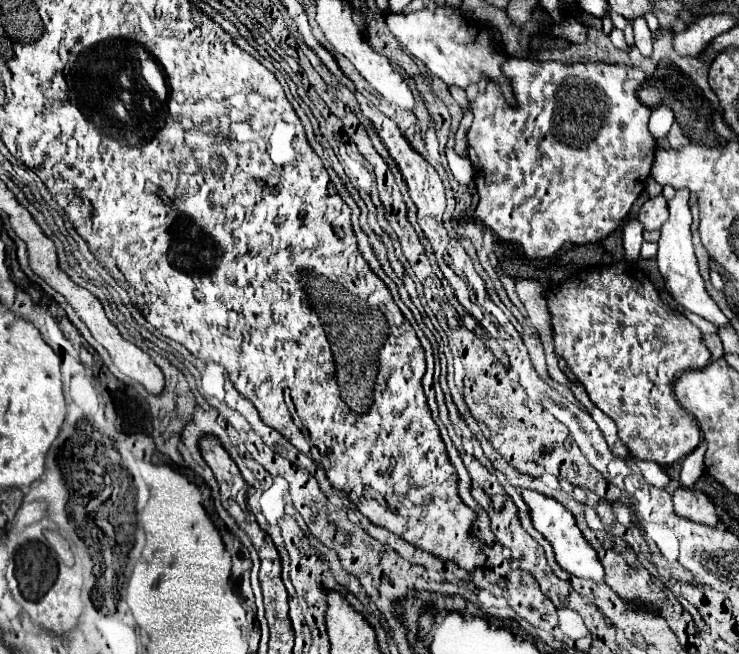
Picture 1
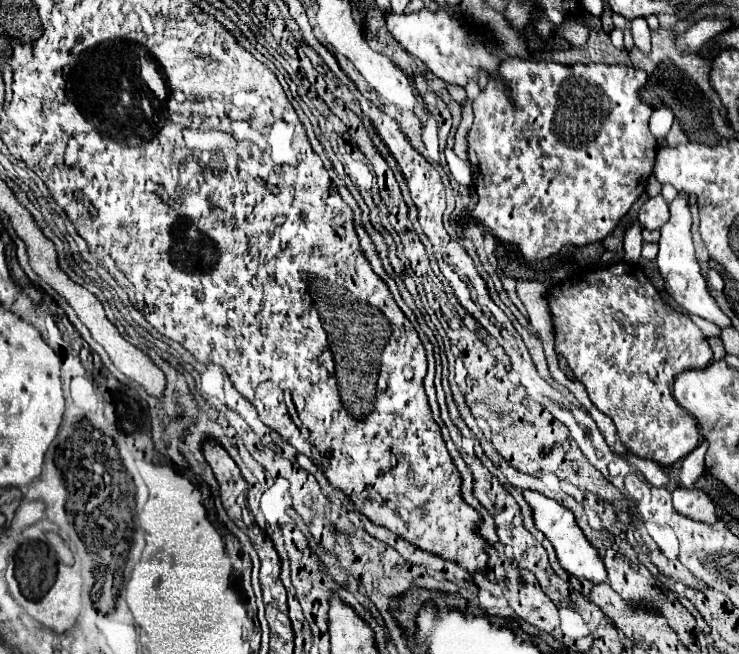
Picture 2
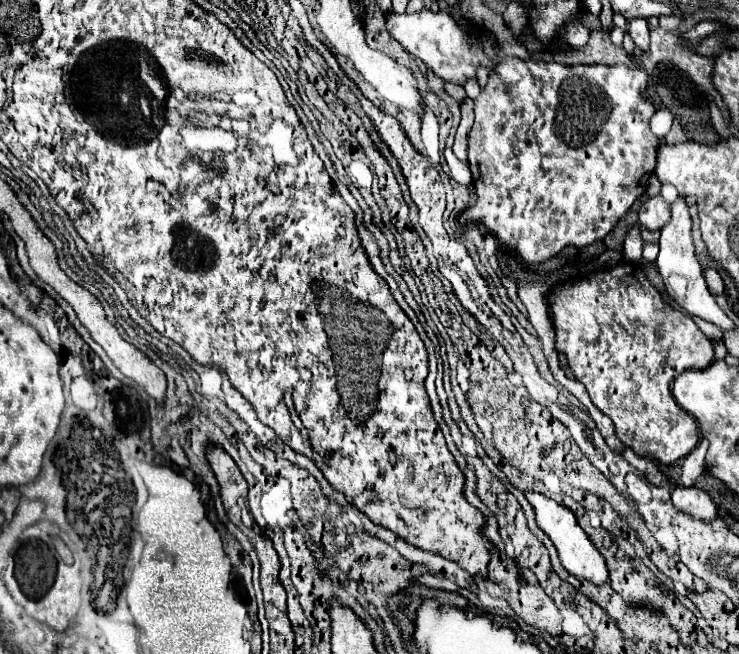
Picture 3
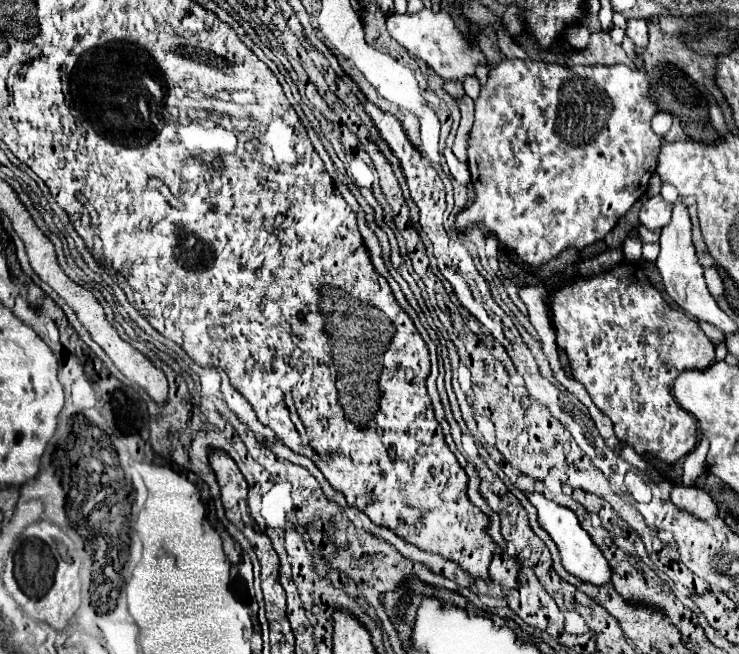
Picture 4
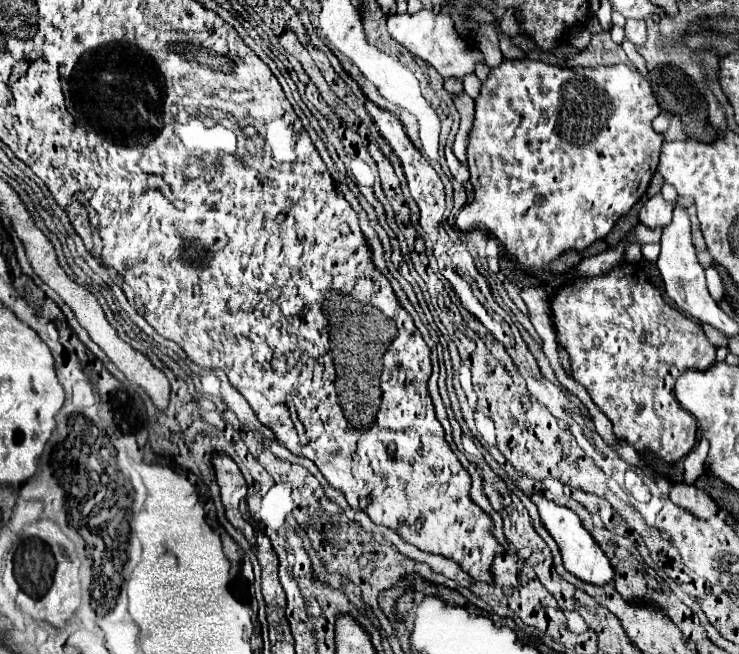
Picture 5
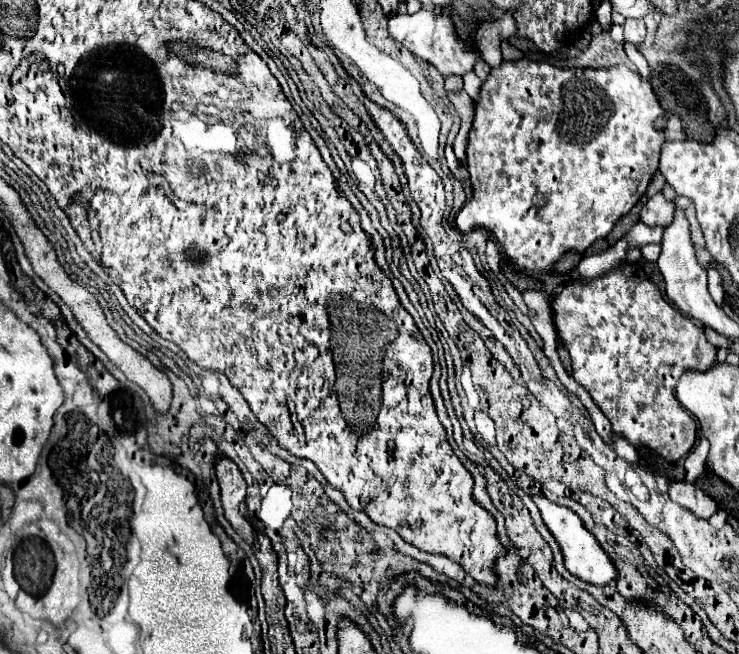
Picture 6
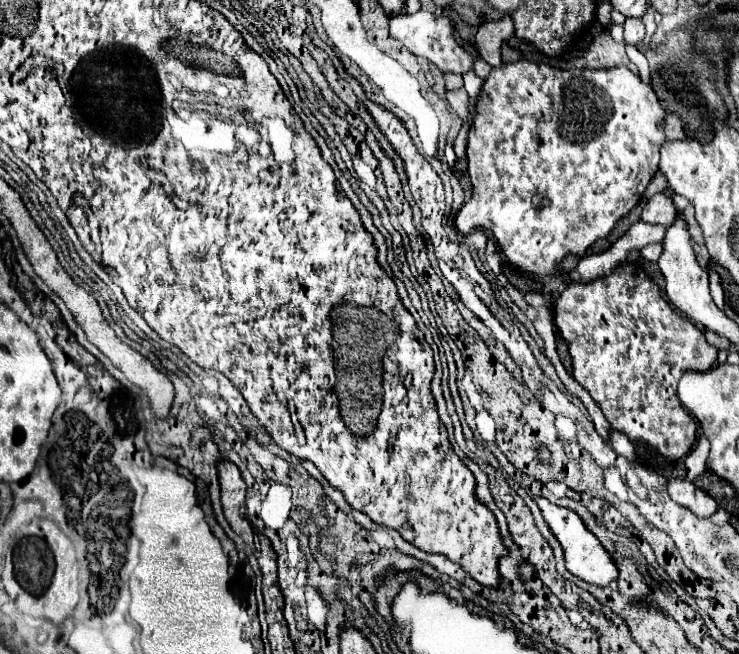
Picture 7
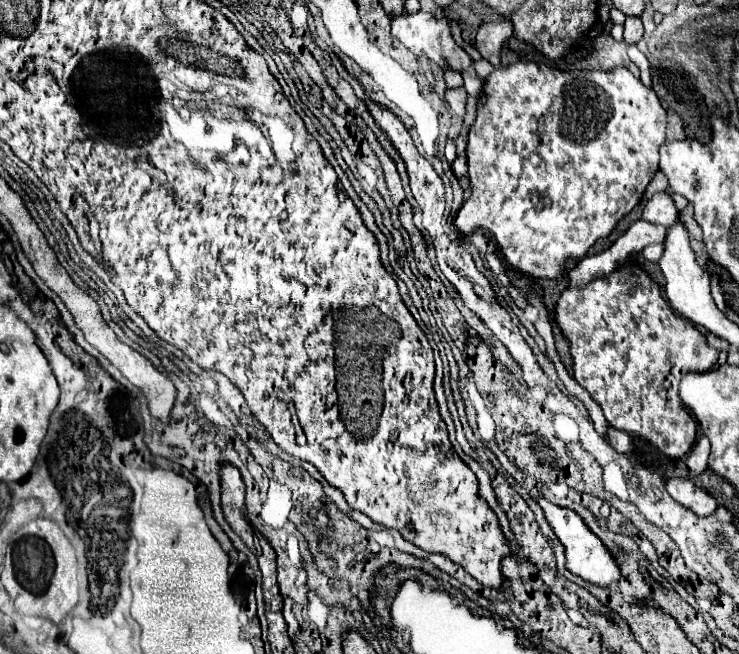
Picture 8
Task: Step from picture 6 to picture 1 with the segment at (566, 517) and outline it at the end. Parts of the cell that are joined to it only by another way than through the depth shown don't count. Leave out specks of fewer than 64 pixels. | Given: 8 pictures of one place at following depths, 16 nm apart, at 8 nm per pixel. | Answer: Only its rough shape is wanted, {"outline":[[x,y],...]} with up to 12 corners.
{"outline":[[522,490],[534,528],[550,540],[558,564],[578,578],[604,582],[598,552],[572,512]]}

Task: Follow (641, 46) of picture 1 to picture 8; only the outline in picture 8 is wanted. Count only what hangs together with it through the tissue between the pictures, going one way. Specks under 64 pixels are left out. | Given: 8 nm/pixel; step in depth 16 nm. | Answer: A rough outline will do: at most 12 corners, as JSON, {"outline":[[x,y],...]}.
{"outline":[[628,16],[624,22],[624,40],[638,44],[644,34],[642,20]]}

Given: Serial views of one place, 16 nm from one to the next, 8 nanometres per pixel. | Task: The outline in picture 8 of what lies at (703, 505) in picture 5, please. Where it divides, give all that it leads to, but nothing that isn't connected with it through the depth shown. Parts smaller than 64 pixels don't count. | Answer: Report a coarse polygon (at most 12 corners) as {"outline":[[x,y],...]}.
{"outline":[[670,478],[666,490],[698,516],[718,508],[716,500],[688,478]]}

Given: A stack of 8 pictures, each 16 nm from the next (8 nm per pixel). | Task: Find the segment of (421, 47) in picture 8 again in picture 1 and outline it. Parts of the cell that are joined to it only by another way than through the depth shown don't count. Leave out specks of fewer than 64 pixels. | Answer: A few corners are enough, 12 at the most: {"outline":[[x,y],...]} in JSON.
{"outline":[[452,8],[388,14],[388,30],[446,84],[484,74],[514,106],[502,56]]}

